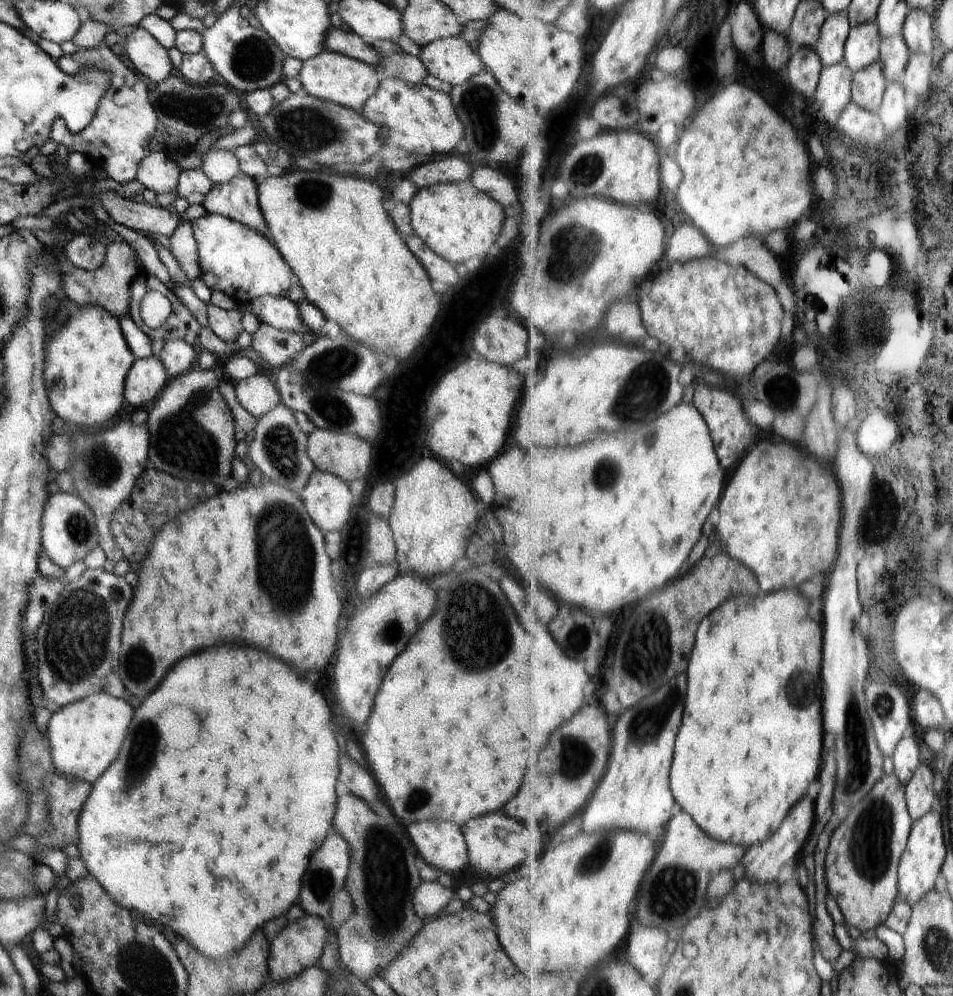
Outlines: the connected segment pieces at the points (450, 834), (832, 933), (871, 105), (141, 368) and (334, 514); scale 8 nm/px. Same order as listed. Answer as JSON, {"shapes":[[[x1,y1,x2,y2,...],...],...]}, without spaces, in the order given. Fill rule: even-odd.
{"shapes":[[[414,822,405,828,424,862,440,871,459,872,468,861,461,826,452,822]],[[814,854,815,893,817,894,816,942,823,956,833,964,840,958,844,948,836,939,836,922,828,910,828,894,831,890,826,878,825,858,827,859,827,854]],[[880,60,858,72,854,78,853,102,878,114,884,102,886,92,886,74,884,74,884,63]],[[156,356,136,359,124,382,124,399,138,409,149,408,169,379,166,367]],[[316,469,300,493,304,508,322,533,344,531,356,502,347,483]]]}

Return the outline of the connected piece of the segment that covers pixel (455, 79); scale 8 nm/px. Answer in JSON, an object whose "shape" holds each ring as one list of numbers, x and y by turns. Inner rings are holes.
{"shape":[[460,35,439,38,423,46,418,54,429,74,452,86,464,84,484,70,478,57]]}

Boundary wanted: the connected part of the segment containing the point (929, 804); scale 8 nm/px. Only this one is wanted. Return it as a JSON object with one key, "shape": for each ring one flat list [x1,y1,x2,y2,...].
{"shape":[[930,758,922,763,916,776,914,776,914,780,907,786,908,804,915,822,918,822,920,818,927,817,934,808,936,774,928,764,930,764]]}

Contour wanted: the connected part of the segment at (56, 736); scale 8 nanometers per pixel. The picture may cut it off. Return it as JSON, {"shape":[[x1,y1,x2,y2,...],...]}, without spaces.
{"shape":[[106,693,91,694,62,708,53,709,45,735,50,742,52,766,56,772,92,785,116,760,132,716,134,710,127,701]]}

